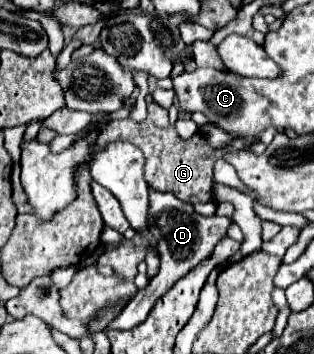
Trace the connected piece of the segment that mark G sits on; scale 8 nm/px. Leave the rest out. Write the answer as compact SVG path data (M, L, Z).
M151 90L145 96L147 100L147 118L143 122L133 122L131 118L125 120L113 120L109 124L105 124L105 128L99 132L97 138L97 146L107 146L109 142L133 142L137 148L141 148L141 152L147 158L147 184L157 190L157 192L171 192L175 194L179 200L189 202L191 196L197 196L201 202L213 202L213 166L217 160L223 158L224 154L231 151L249 150L249 146L245 146L245 142L237 142L231 140L231 144L223 150L223 148L213 148L209 146L209 140L203 134L195 134L189 140L179 138L175 126L169 124L167 118L167 110L161 108L157 102L153 102L151 98Z

